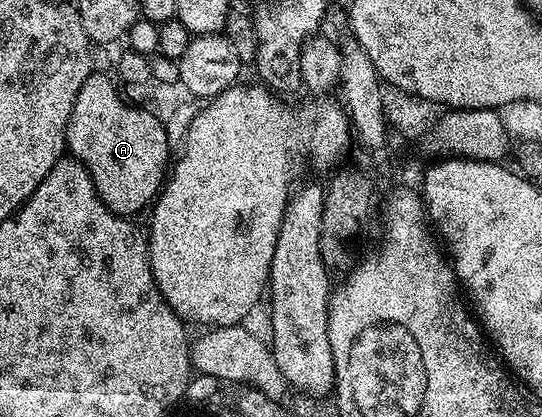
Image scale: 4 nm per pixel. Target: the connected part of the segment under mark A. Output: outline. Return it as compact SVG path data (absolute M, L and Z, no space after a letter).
M92 73L88 81L80 85L80 93L76 93L76 105L72 109L72 117L66 130L66 151L86 166L88 173L94 178L96 193L108 209L118 215L134 217L137 211L142 211L145 207L147 210L162 190L168 175L168 164L171 162L172 136L166 130L165 122L154 117L145 106L127 102L113 78L110 80L108 76L98 74Z

